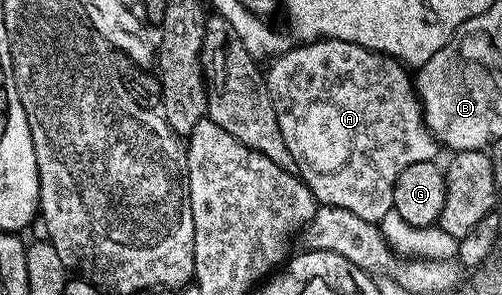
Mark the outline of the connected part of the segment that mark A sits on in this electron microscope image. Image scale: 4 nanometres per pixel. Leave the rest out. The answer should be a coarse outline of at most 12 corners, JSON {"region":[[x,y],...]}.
{"region":[[339,39],[265,72],[324,207],[381,224],[437,160],[405,66]]}

